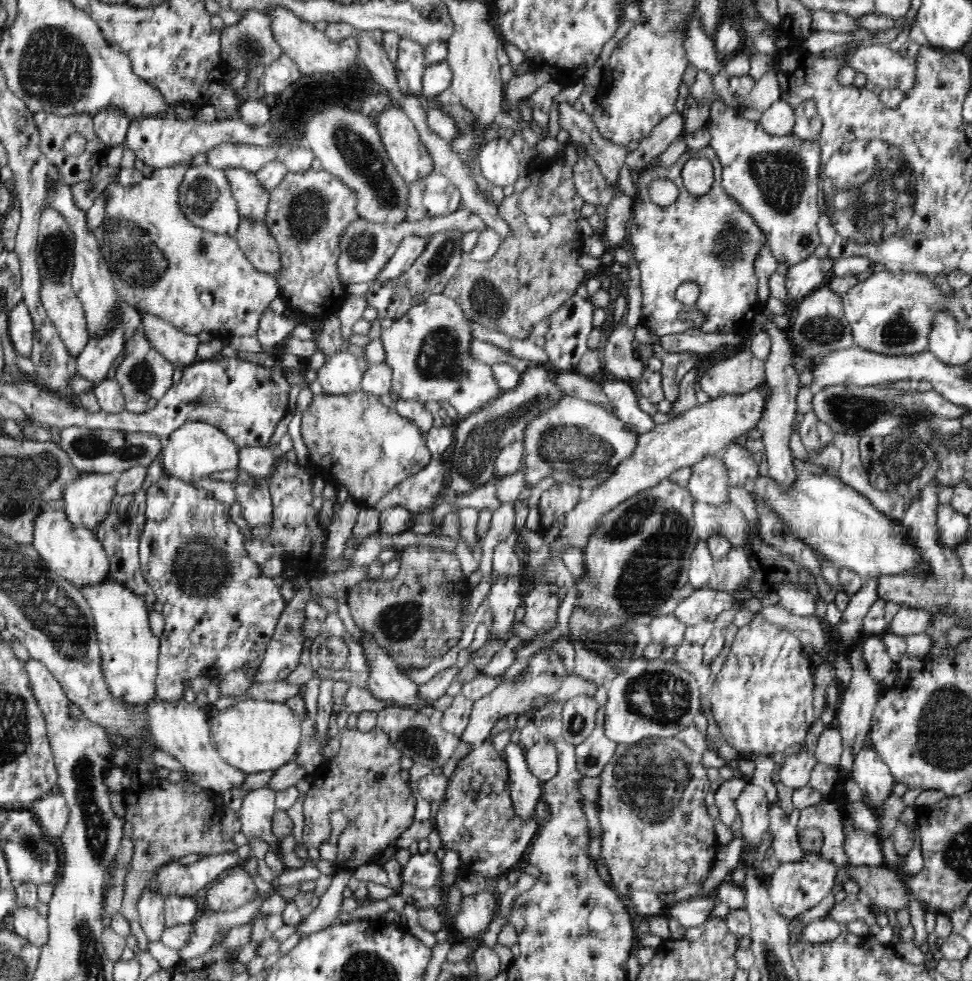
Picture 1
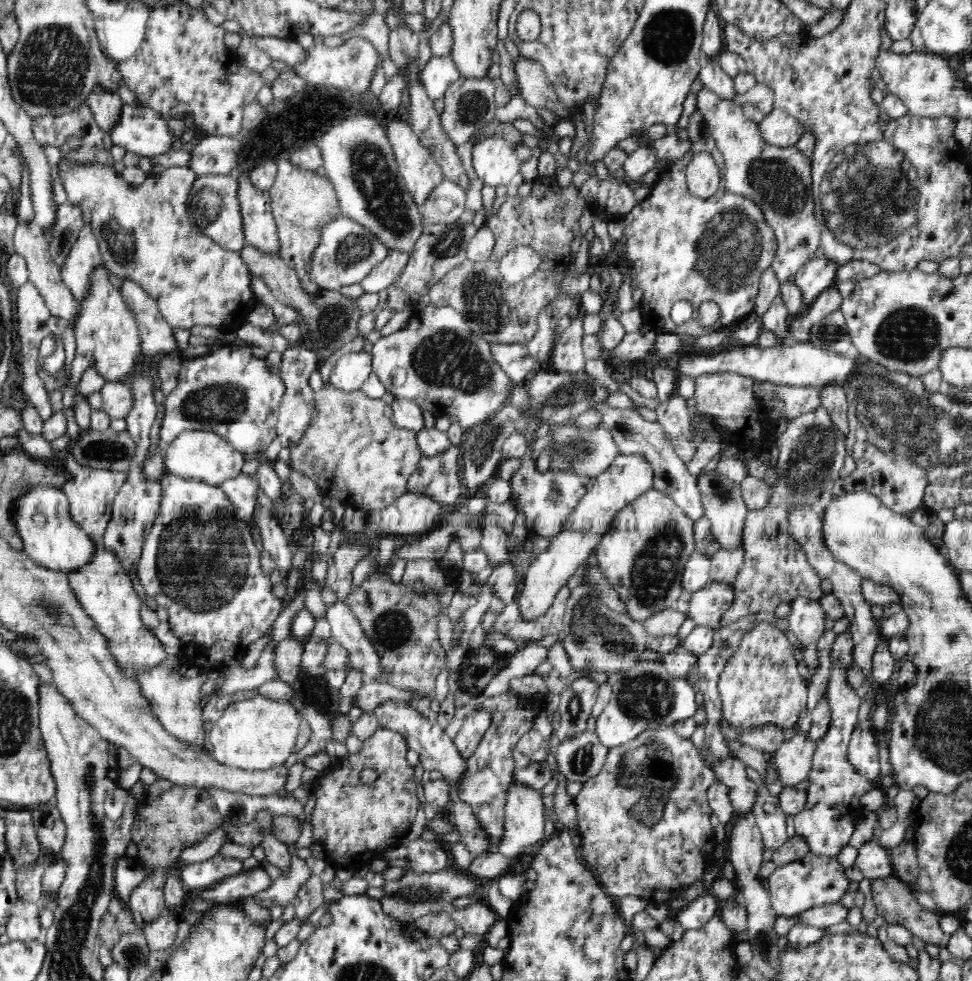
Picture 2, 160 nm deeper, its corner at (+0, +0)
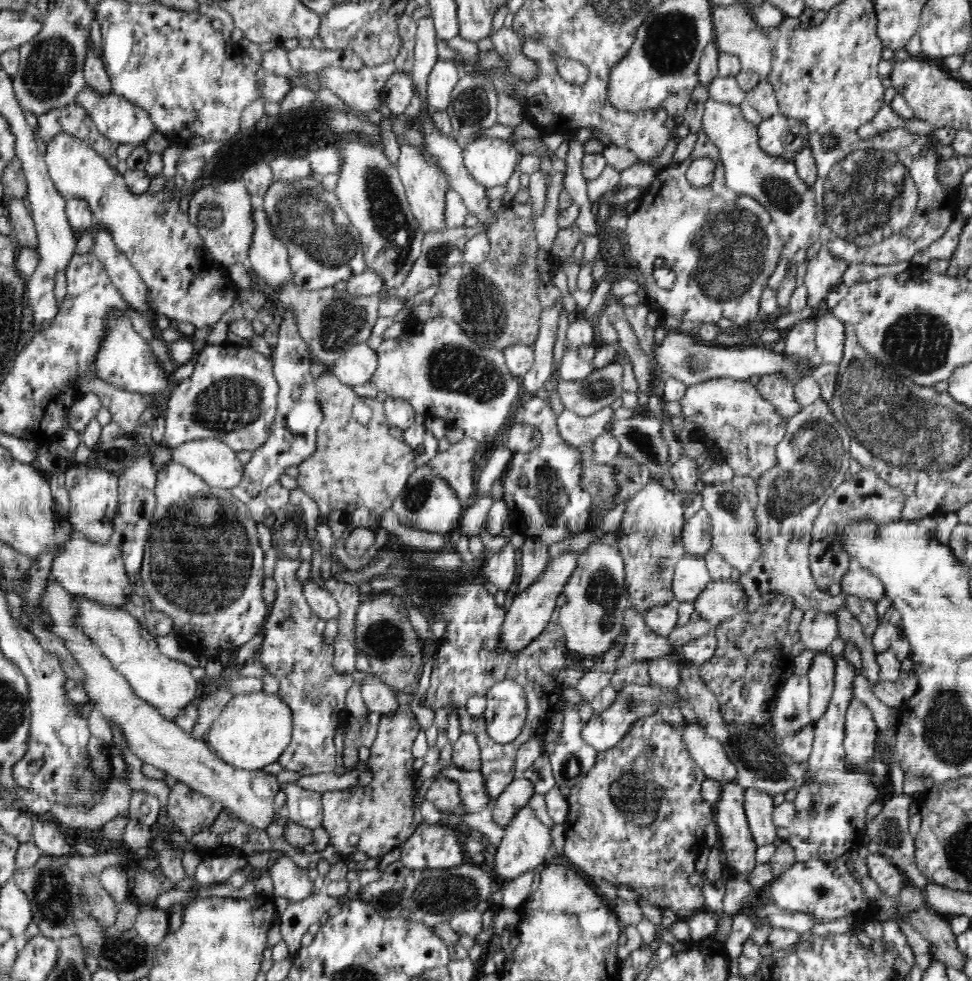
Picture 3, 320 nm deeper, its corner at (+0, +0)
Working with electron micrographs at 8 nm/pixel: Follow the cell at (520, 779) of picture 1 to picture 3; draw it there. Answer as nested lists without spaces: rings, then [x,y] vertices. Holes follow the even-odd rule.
[[[529,805],[520,808],[510,821],[504,828],[506,834],[495,853],[495,868],[486,867],[488,870],[495,870],[502,883],[514,880],[529,870],[536,870],[553,851],[551,830],[534,816]]]

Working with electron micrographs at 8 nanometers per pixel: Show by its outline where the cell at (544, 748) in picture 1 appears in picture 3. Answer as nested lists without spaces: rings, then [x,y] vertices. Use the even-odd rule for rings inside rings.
[[[521,775],[516,776],[497,798],[492,809],[492,820],[503,829],[518,810],[529,804],[534,794],[532,783]]]

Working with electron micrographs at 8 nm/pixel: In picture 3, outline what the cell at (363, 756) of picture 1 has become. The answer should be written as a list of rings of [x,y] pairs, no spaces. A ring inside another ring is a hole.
[[[398,708],[396,714],[383,714],[377,726],[377,736],[370,748],[370,758],[366,766],[373,775],[367,786],[346,786],[342,790],[323,792],[322,827],[330,836],[329,845],[340,856],[356,851],[364,852],[368,858],[381,858],[388,852],[402,848],[407,839],[414,834],[418,824],[414,821],[413,796],[419,771],[414,770],[415,761],[412,746],[421,730],[411,708]]]

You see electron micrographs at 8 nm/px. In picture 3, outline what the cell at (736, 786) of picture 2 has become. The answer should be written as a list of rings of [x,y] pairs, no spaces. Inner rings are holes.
[[[684,722],[682,741],[686,744],[690,757],[704,772],[704,775],[720,784],[736,783],[736,767],[728,759],[724,747],[717,739],[711,738],[698,722]]]

